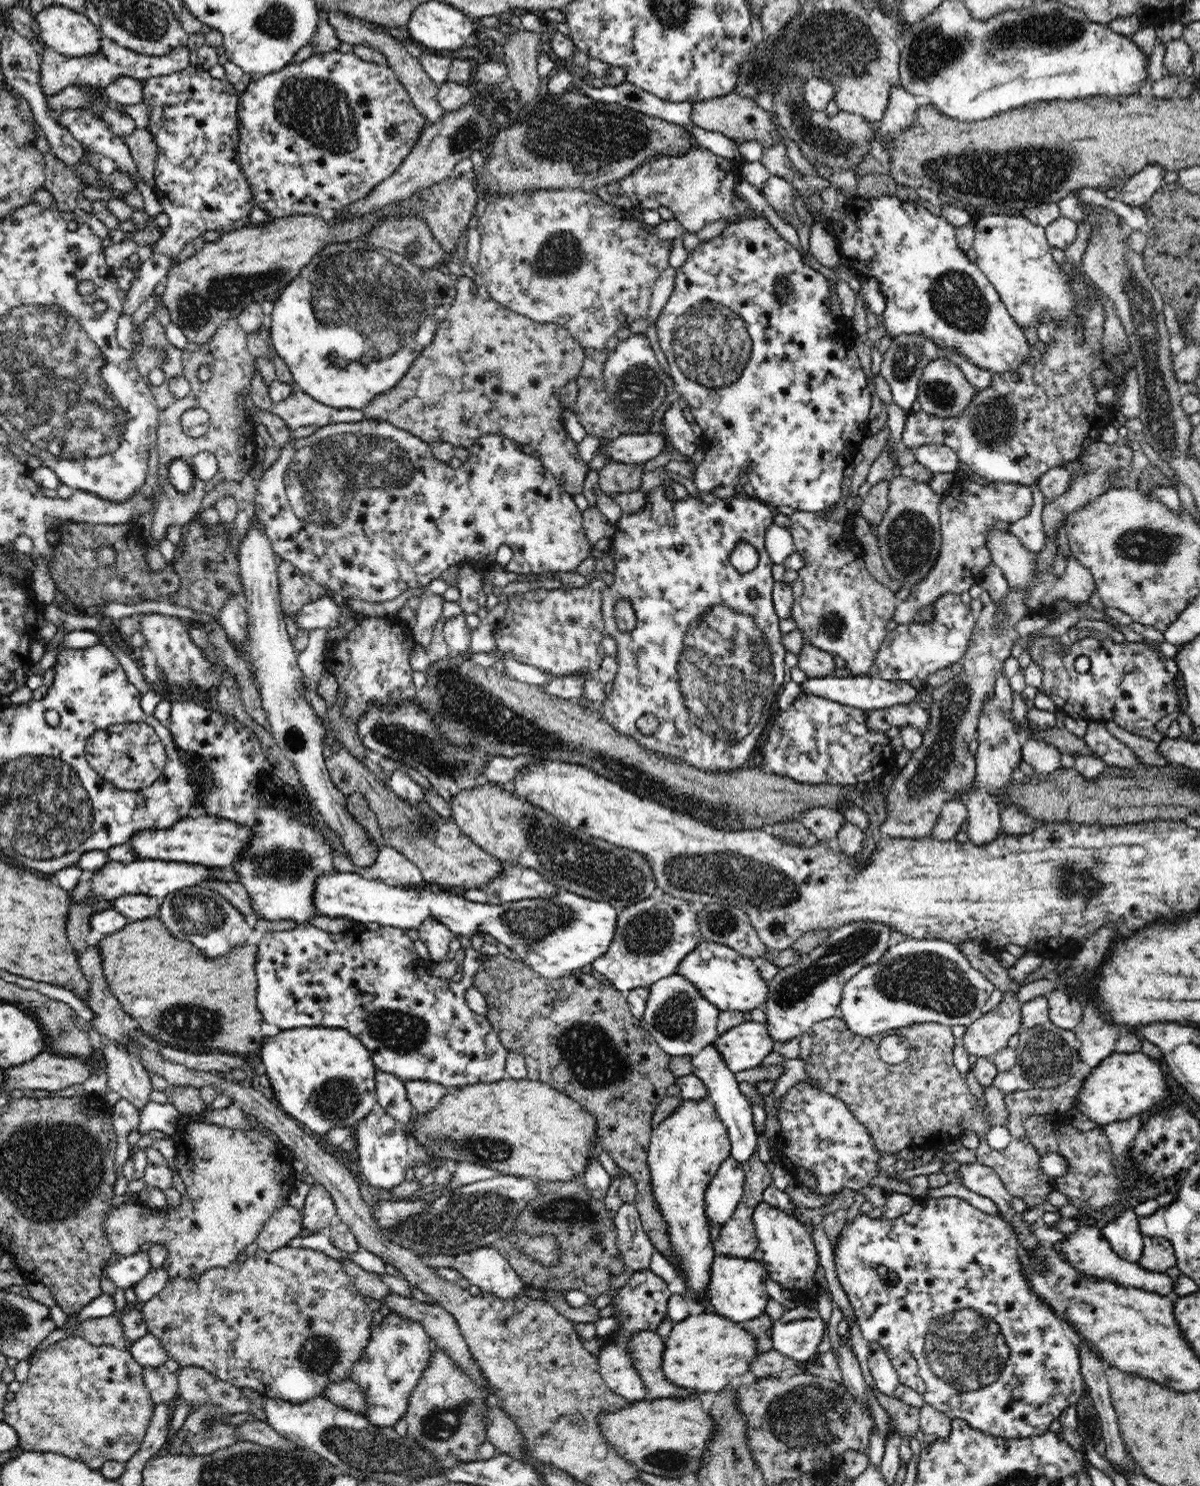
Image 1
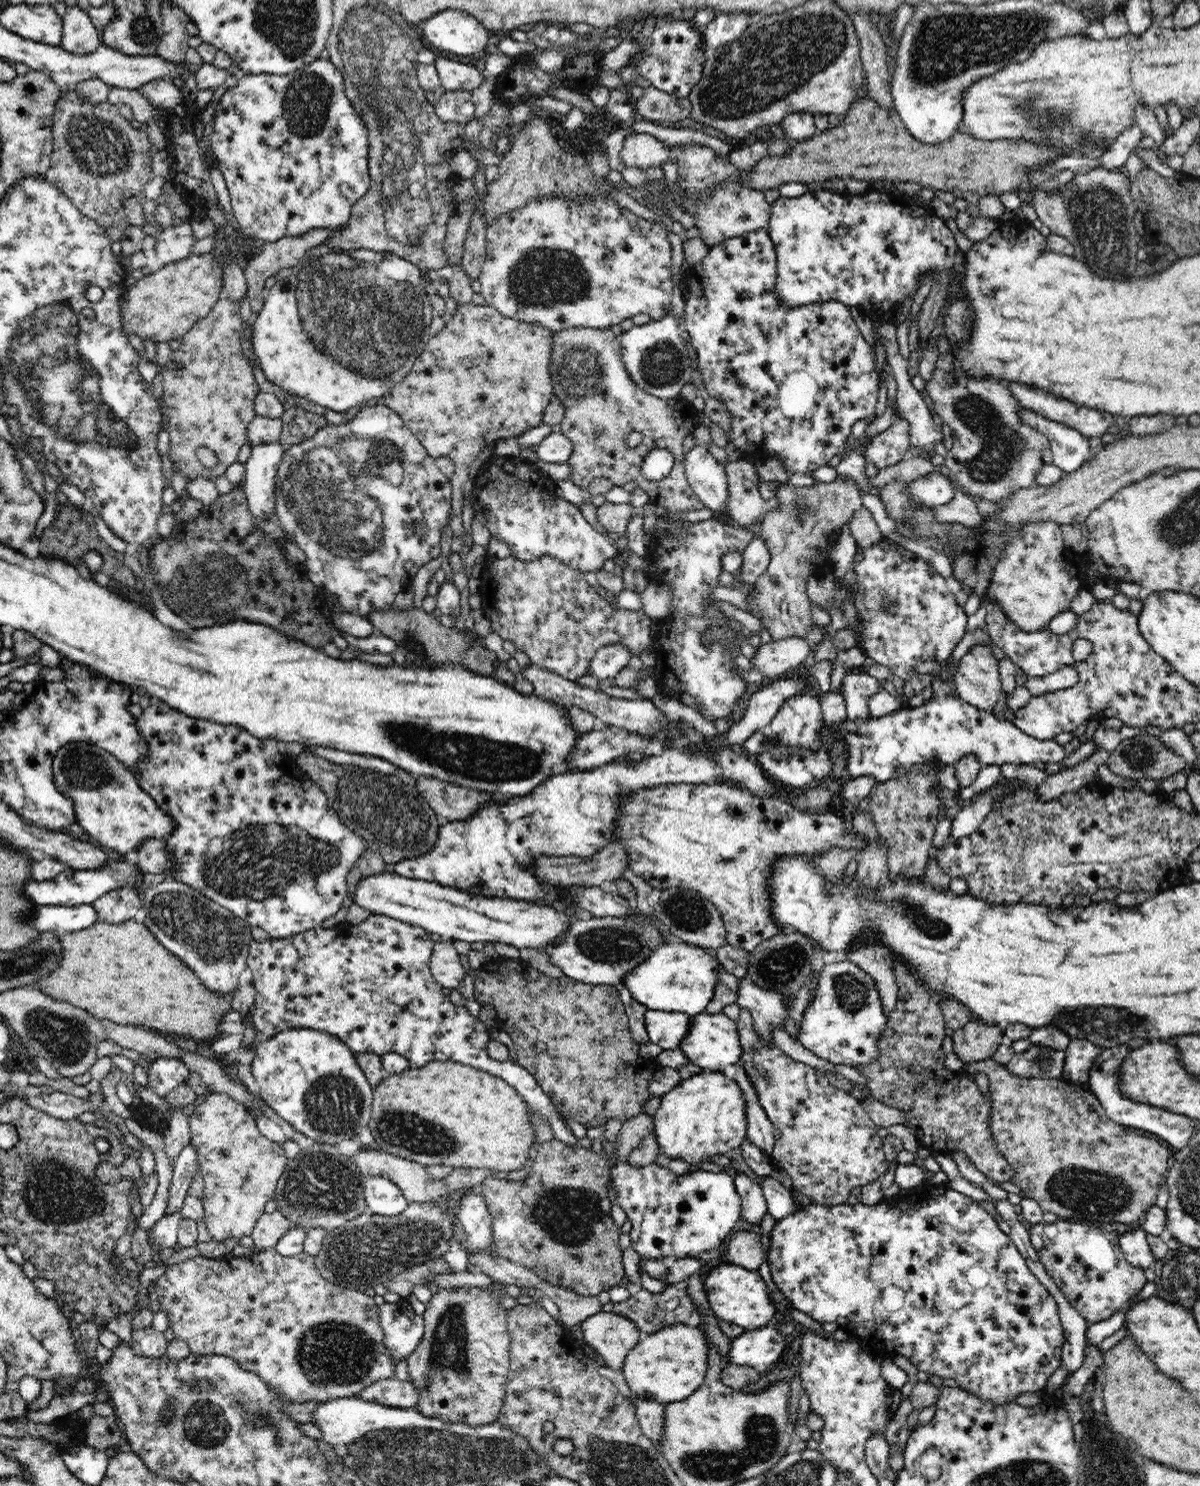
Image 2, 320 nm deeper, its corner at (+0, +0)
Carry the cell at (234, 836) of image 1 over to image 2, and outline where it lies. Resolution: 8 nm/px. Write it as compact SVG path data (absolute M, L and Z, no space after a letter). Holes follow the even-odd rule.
M89 742L68 743L54 755L52 768L54 784L58 792L65 794L73 802L77 824L95 844L114 855L121 856L126 852L136 850L137 846L146 839L165 840L178 827L174 819L164 814L164 810L158 808L156 801L145 790L142 790L132 770L98 745Z

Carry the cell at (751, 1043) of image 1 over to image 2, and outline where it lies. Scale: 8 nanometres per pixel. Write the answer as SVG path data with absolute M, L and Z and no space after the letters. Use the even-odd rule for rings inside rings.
M700 1013L691 1015L688 1034L682 1039L680 1050L692 1064L702 1070L724 1071L726 1066L739 1062L742 1049L737 1033L737 1021L728 1018L724 1013Z

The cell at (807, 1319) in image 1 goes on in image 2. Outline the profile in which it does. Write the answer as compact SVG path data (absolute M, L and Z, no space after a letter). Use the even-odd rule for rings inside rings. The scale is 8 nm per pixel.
M778 1311L766 1326L744 1331L740 1336L733 1338L728 1352L729 1362L738 1366L753 1366L761 1372L766 1371L786 1349L785 1336L778 1332L776 1323L787 1321L788 1316Z

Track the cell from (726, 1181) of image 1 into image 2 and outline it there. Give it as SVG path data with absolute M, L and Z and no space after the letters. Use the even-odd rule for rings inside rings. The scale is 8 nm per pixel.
M625 1161L615 1163L610 1169L609 1184L616 1191L616 1202L632 1222L629 1232L631 1247L641 1258L664 1260L667 1263L682 1258L696 1259L698 1254L716 1250L721 1246L736 1226L736 1222L741 1219L741 1196L735 1187L735 1177L724 1171L714 1173L698 1169L678 1175L658 1163L638 1166Z

